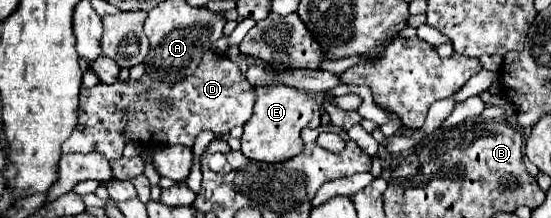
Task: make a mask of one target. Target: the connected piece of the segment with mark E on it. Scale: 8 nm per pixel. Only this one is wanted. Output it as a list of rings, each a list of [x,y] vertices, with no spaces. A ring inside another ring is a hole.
[[[269,84],[269,86],[253,86],[255,106],[253,116],[245,124],[245,132],[241,138],[241,152],[257,162],[275,164],[281,160],[289,160],[303,150],[301,130],[317,128],[321,124],[321,98],[285,84]]]

